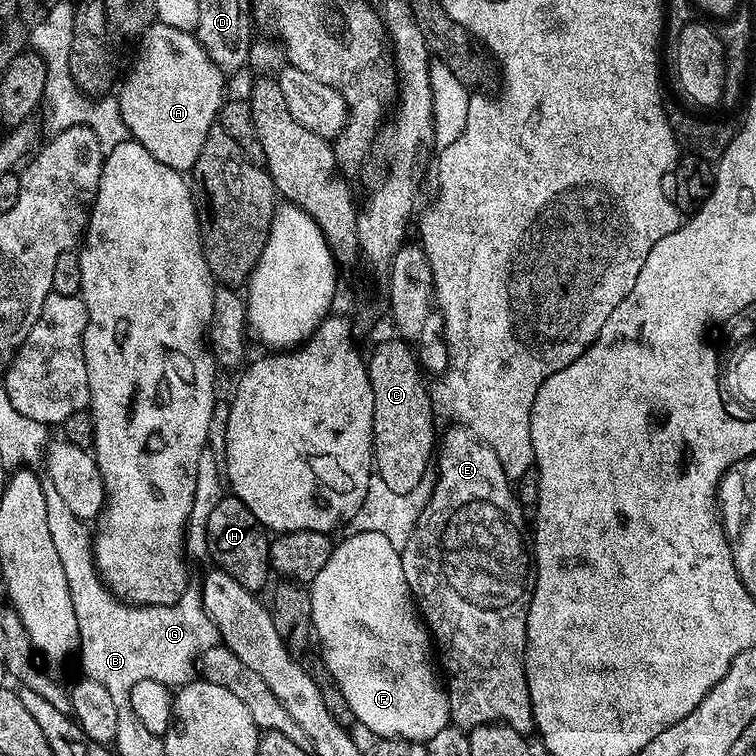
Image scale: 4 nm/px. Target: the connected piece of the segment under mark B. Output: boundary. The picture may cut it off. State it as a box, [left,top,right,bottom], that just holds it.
[42,478,148,706]

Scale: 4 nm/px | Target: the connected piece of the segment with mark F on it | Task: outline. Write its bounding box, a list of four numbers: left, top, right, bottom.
[310,532,449,742]

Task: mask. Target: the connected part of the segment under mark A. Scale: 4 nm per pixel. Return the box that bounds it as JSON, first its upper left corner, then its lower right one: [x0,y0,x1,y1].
[118,22,226,174]

